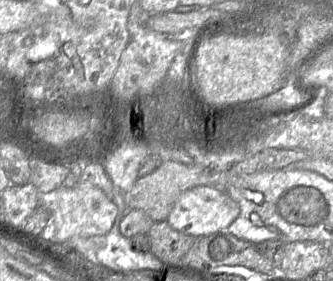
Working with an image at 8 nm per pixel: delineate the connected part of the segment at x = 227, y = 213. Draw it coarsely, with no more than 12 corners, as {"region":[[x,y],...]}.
{"region":[[214,186],[180,194],[166,221],[196,238],[227,231],[238,203]]}

